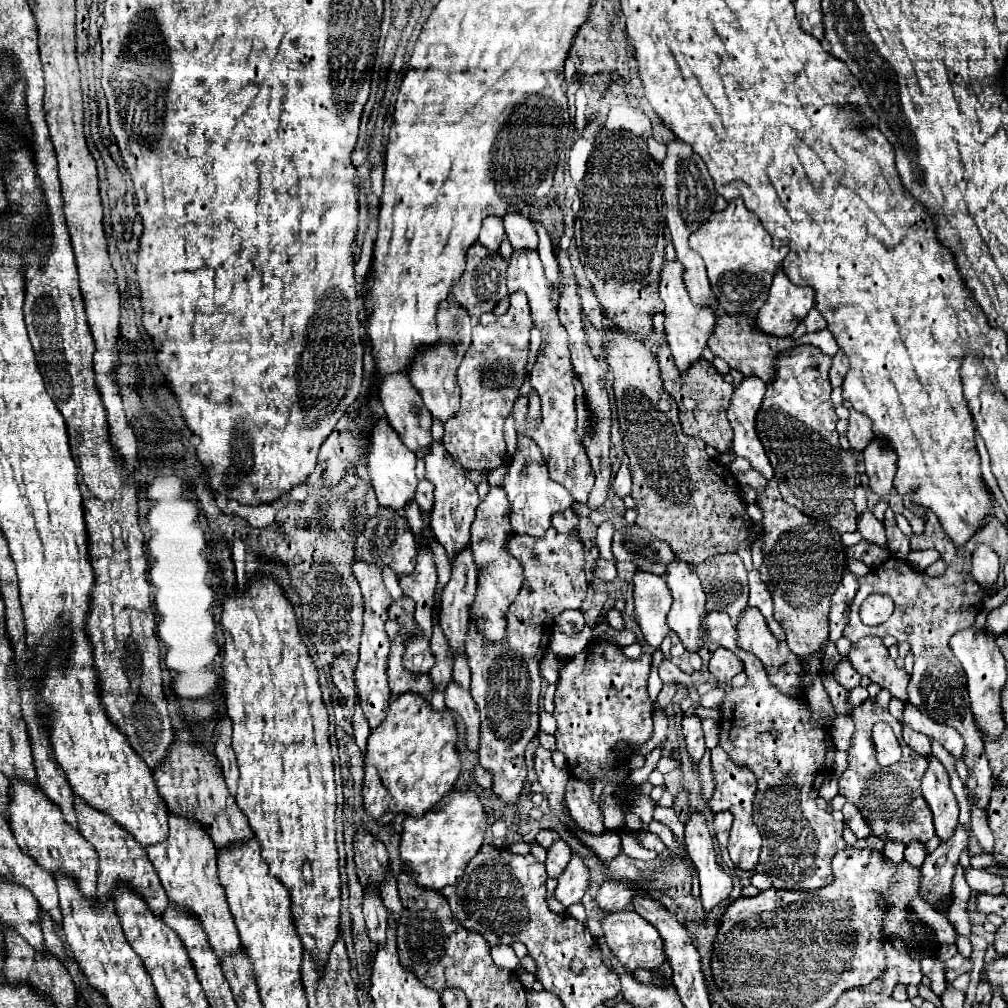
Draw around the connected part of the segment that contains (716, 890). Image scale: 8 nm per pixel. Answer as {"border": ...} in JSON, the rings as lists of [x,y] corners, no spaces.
{"border":[[[694,812],[686,824],[686,848],[698,870],[700,878],[700,900],[704,912],[712,912],[728,900],[732,890],[732,876],[722,870],[716,862],[716,852],[712,846],[712,836],[704,822],[704,814]]]}

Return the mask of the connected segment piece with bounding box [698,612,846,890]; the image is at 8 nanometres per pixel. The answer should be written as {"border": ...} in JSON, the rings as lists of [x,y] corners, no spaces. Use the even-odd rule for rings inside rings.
{"border":[[[710,612],[704,620],[704,628],[708,630],[708,646],[702,648],[698,654],[706,662],[708,648],[730,648],[734,654],[744,662],[744,670],[748,674],[748,680],[742,688],[728,690],[724,704],[720,708],[720,746],[730,754],[730,758],[750,768],[758,778],[758,792],[754,798],[754,818],[756,826],[762,834],[762,854],[758,862],[758,872],[772,878],[772,888],[776,890],[820,890],[828,884],[832,884],[832,868],[830,862],[838,850],[842,850],[844,838],[842,838],[842,824],[834,822],[830,812],[816,808],[818,788],[822,786],[824,778],[832,772],[836,748],[832,744],[832,738],[826,730],[814,730],[810,726],[810,708],[806,698],[800,694],[798,698],[790,698],[786,694],[780,694],[778,688],[774,688],[770,682],[766,682],[766,672],[760,660],[756,656],[736,648],[732,640],[736,640],[736,634],[732,634],[732,620],[724,612]],[[770,730],[776,730],[778,734],[772,736]]]}

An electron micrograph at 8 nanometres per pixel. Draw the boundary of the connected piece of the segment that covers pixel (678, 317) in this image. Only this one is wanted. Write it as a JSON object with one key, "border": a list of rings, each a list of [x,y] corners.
{"border":[[[678,260],[672,264],[664,264],[662,280],[660,280],[660,298],[664,302],[664,328],[666,328],[666,342],[670,346],[672,358],[676,362],[676,368],[684,374],[694,362],[702,358],[702,352],[708,344],[708,338],[712,334],[712,328],[716,326],[716,318],[708,308],[698,308],[692,304],[684,280],[682,280],[684,268]]]}

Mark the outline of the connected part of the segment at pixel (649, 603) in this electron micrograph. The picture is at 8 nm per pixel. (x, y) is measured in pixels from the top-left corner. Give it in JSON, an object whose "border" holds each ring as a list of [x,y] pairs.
{"border":[[[636,570],[632,584],[634,584],[634,618],[644,634],[644,640],[658,650],[660,642],[670,632],[666,616],[672,604],[672,596],[668,592],[666,580],[656,574]]]}

